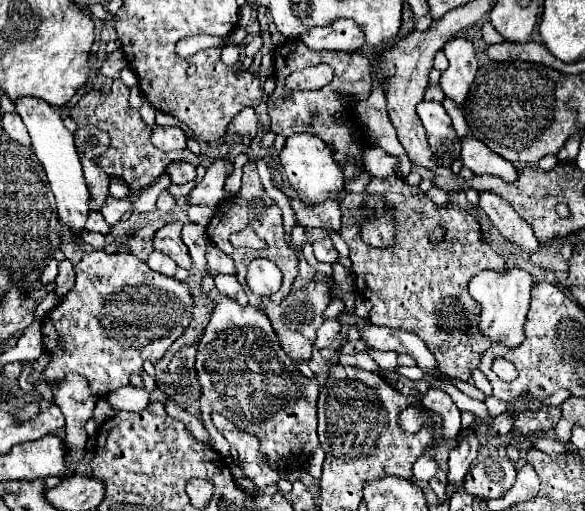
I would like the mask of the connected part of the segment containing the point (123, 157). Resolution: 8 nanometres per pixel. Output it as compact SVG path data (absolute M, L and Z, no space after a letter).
M114 80L112 92L106 95L106 100L102 100L101 91L90 91L80 98L78 106L74 106L70 110L70 116L76 120L78 126L94 124L100 130L110 134L110 148L98 158L98 164L104 168L104 172L108 176L122 178L130 186L130 190L136 192L140 188L150 186L168 168L168 164L182 161L194 165L192 156L198 155L193 154L189 148L173 152L160 152L158 148L154 148L154 144L150 142L150 126L142 120L140 112L130 106L128 96L130 96L130 92L124 86L124 82Z

